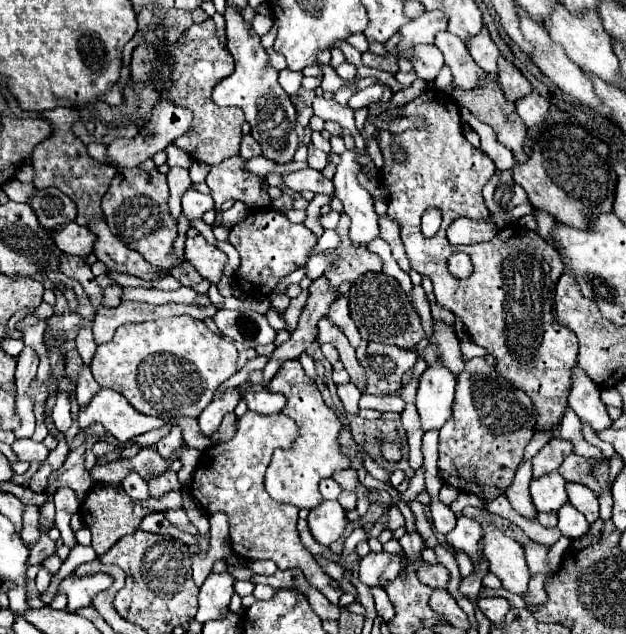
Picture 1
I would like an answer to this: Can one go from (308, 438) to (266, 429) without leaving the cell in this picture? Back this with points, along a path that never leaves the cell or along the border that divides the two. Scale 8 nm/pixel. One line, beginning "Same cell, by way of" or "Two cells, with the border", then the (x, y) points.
Two cells, with the border (281, 413), (293, 419), (296, 425), (299, 426), (298, 438), (292, 447), (276, 449), (273, 452), (264, 477), (265, 485)

